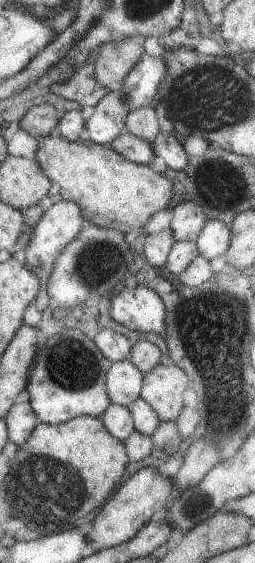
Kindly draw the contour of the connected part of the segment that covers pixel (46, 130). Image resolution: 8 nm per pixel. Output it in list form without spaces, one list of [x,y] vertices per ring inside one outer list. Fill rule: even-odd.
[[[38,104],[30,107],[18,121],[18,127],[32,137],[50,135],[61,116],[55,107],[50,104]]]

